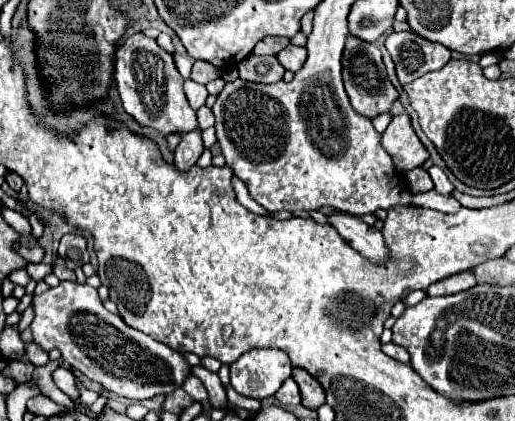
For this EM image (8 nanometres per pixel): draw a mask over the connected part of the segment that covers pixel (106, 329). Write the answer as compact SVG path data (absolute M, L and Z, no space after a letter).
M62 280L56 288L34 296L32 304L36 308L36 316L30 324L34 342L48 352L58 348L74 370L122 398L142 400L156 394L166 396L182 386L184 378L190 374L190 366L182 354L152 340L144 332L130 328L118 314L110 314L98 296L98 290L92 286Z

